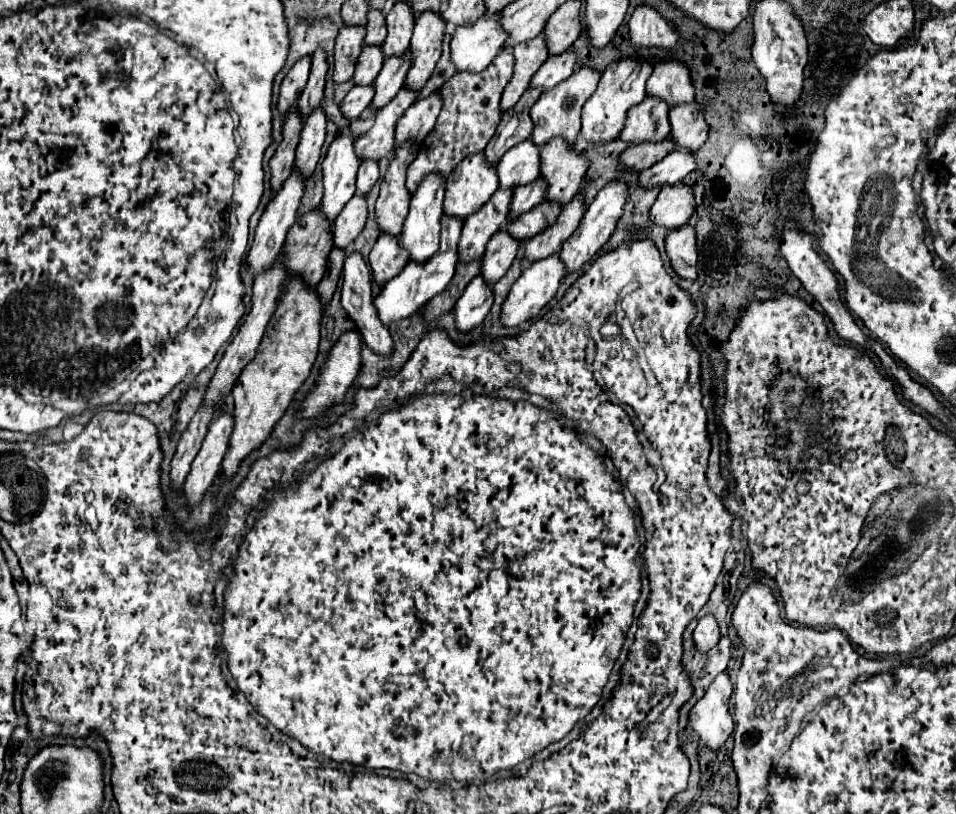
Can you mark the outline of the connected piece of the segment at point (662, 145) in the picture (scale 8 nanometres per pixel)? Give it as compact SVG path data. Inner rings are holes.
M670 136L666 140L660 140L658 144L632 144L620 156L620 162L626 170L646 170L652 164L656 164L658 160L662 160L674 148L676 148L676 144L674 144L674 140L670 140Z

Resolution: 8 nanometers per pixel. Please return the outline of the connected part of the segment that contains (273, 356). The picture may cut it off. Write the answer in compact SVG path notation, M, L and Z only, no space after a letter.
M290 280L288 288L280 296L278 308L266 328L254 360L242 370L242 376L238 378L238 384L232 392L234 432L230 436L230 448L222 462L222 472L226 478L234 476L238 464L270 436L274 424L286 412L296 390L308 378L318 354L322 314L324 308L318 300L316 288L306 288L302 280Z

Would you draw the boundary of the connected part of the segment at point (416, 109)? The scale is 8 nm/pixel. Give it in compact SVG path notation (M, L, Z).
M440 90L416 100L400 118L396 128L396 146L400 146L406 140L416 140L418 144L428 136L428 132L434 128L436 118L442 110L442 96Z

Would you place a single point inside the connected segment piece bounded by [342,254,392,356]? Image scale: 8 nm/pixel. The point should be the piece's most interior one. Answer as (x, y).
(357, 299)

